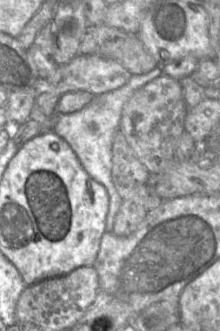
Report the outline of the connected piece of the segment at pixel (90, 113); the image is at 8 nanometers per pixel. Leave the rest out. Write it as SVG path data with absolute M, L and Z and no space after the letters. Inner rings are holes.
M158 66L149 73L132 75L124 86L95 95L91 102L81 110L57 115L57 121L52 131L71 146L87 173L95 181L102 184L108 192L109 211L106 218L106 232L113 232L116 215L123 203L123 199L112 180L112 147L115 134L120 129L123 108L135 91L163 74L162 66Z

